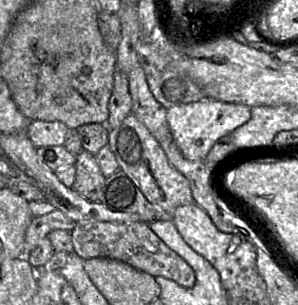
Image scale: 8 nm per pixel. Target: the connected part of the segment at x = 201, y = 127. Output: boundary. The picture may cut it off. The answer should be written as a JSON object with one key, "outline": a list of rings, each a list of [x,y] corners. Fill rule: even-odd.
{"outline":[[[203,98],[197,102],[176,105],[166,112],[166,119],[173,139],[185,158],[191,161],[206,161],[206,156],[215,142],[224,135],[230,135],[237,127],[251,117],[251,107],[244,104],[228,103],[217,99]]]}

